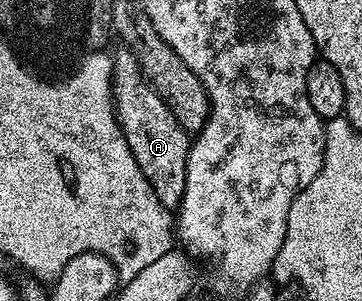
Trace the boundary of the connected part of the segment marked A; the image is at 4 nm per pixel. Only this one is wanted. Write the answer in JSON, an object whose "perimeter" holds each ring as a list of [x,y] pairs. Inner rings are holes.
{"perimeter":[[[125,49],[115,57],[113,64],[113,108],[123,139],[127,139],[127,147],[131,147],[131,155],[135,155],[135,163],[139,163],[159,203],[163,203],[166,211],[176,211],[181,205],[183,191],[187,191],[187,155],[191,137],[179,119],[171,115],[168,103],[142,75],[135,55],[128,54]]]}

